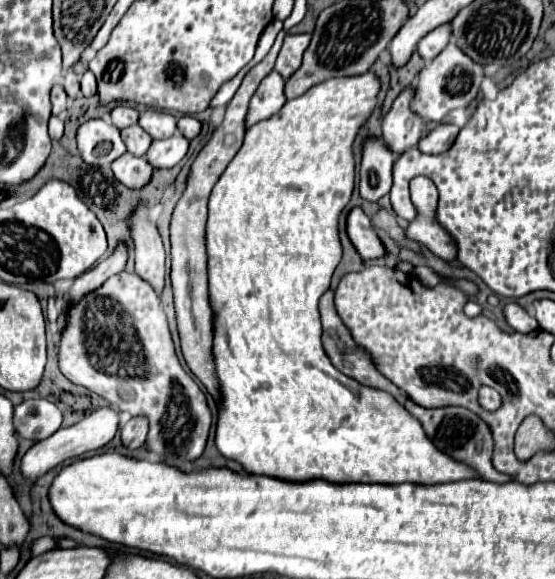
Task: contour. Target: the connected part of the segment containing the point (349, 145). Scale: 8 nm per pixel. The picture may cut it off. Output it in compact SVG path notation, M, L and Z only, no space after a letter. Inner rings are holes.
M366 72L360 76L344 76L344 78L328 78L302 96L288 100L274 116L254 124L246 130L246 138L238 154L232 158L220 180L216 182L210 202L208 202L208 224L206 224L206 246L208 246L208 282L210 282L210 306L216 312L216 326L214 326L214 358L216 358L216 372L222 386L222 402L220 402L220 418L216 428L216 446L224 458L234 460L242 466L246 474L256 476L270 476L286 482L308 482L314 478L324 478L326 482L336 484L442 484L442 482L458 482L458 480L476 480L482 478L466 464L458 464L450 460L442 450L434 448L434 442L426 436L422 424L414 416L402 408L390 394L374 388L366 388L356 380L338 372L320 342L322 328L320 328L320 314L318 314L318 300L330 288L330 278L340 262L342 248L338 238L338 216L342 208L348 204L352 190L354 190L354 140L358 130L368 122L376 108L376 98L380 92L380 78L374 72Z

